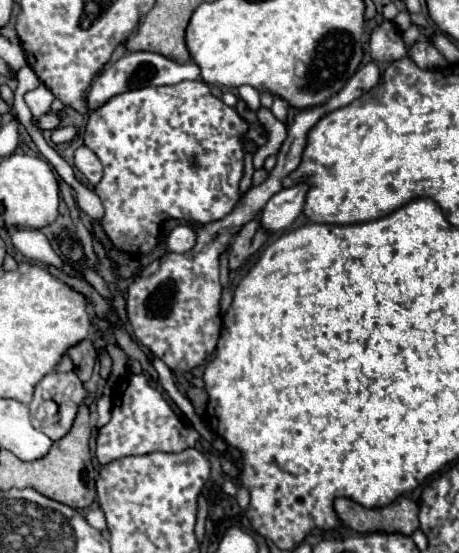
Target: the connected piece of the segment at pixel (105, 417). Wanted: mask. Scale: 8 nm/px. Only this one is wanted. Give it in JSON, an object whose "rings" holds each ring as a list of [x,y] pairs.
{"rings":[[[101,396],[99,398],[99,402],[97,402],[97,414],[99,414],[97,428],[109,422],[109,418],[111,418],[111,400],[109,400],[109,396]]]}

